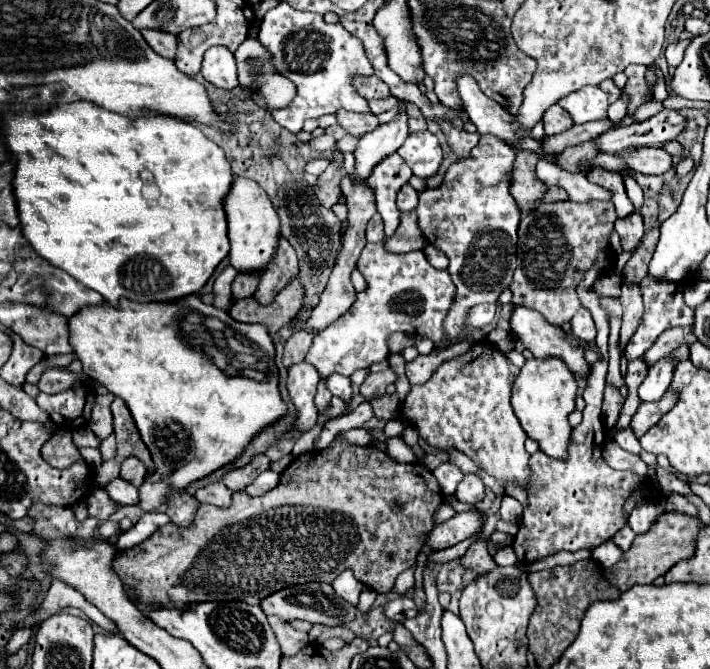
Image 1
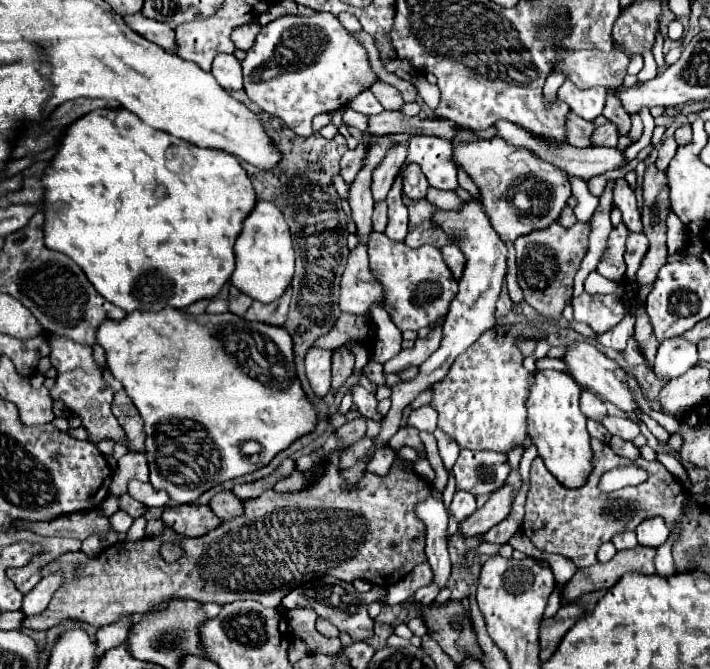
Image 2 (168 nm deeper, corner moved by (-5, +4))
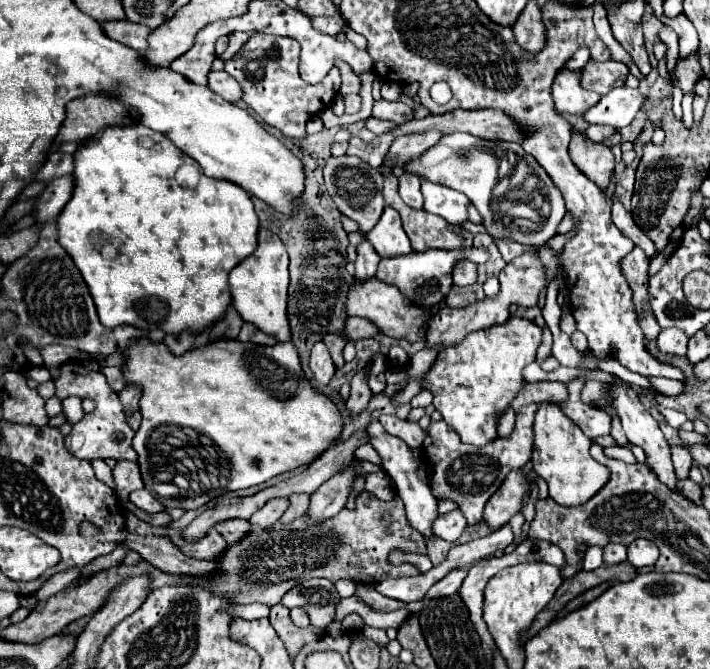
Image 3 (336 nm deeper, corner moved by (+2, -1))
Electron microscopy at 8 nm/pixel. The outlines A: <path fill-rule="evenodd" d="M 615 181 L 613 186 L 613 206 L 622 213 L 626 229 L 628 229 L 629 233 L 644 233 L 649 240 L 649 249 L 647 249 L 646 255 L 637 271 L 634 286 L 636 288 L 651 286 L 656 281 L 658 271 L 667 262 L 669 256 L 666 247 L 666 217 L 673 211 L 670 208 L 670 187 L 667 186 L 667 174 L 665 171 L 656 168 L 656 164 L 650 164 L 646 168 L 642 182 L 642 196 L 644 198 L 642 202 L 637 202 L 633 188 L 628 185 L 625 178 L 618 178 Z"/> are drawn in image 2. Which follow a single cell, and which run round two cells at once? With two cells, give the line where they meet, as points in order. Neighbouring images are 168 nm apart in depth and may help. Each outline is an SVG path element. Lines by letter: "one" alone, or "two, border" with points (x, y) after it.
A: two, border (640, 202), (640, 221), (643, 232)

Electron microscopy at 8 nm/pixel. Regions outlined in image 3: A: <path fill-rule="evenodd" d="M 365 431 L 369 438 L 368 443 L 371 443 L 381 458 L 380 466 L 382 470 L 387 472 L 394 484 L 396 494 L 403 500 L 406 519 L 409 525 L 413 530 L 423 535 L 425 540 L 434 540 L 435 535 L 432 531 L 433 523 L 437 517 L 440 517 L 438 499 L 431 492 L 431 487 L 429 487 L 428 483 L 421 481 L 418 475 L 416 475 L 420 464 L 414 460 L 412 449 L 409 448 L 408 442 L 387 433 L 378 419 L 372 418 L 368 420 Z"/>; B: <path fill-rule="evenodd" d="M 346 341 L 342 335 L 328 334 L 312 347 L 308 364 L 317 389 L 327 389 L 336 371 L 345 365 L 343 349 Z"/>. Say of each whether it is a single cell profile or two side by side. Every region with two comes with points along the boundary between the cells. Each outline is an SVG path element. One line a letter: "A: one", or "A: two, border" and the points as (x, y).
A: one
B: two, border (323, 341), (330, 356), (337, 370)

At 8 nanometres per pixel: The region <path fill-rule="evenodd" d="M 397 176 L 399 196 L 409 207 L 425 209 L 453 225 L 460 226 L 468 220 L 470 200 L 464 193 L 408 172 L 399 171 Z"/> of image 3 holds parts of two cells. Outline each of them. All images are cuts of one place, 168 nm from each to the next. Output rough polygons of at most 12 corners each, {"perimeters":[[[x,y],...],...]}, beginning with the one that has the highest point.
{"perimeters":[[[399,171],[398,192],[403,202],[423,208],[420,178]],[[420,176],[423,208],[453,225],[468,220],[464,193]]]}

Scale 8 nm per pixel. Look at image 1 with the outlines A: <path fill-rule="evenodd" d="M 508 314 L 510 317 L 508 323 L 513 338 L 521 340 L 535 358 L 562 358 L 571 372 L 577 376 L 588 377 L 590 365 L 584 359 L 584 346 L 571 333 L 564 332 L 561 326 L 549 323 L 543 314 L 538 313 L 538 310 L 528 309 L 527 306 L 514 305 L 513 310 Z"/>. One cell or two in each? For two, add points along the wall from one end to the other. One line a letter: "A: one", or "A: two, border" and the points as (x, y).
A: one

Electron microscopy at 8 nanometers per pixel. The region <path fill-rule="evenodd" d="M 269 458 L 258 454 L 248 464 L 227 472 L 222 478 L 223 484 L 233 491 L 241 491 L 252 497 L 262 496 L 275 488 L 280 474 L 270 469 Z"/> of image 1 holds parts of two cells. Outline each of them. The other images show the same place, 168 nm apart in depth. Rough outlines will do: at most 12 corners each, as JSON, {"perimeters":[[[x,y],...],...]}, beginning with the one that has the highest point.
{"perimeters":[[[258,454],[222,478],[229,490],[240,491],[270,468]],[[264,470],[254,482],[240,489],[252,497],[275,488],[280,474]]]}

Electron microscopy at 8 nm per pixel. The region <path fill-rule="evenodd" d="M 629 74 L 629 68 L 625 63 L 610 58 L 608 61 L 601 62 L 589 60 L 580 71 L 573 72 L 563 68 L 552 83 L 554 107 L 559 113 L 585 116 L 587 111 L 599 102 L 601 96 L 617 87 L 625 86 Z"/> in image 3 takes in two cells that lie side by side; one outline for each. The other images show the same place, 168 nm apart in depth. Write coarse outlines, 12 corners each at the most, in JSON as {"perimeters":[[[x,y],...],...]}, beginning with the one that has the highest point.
{"perimeters":[[[589,60],[580,85],[603,96],[625,86],[630,74],[621,61]],[[563,68],[552,83],[557,112],[585,116],[601,96]]]}

